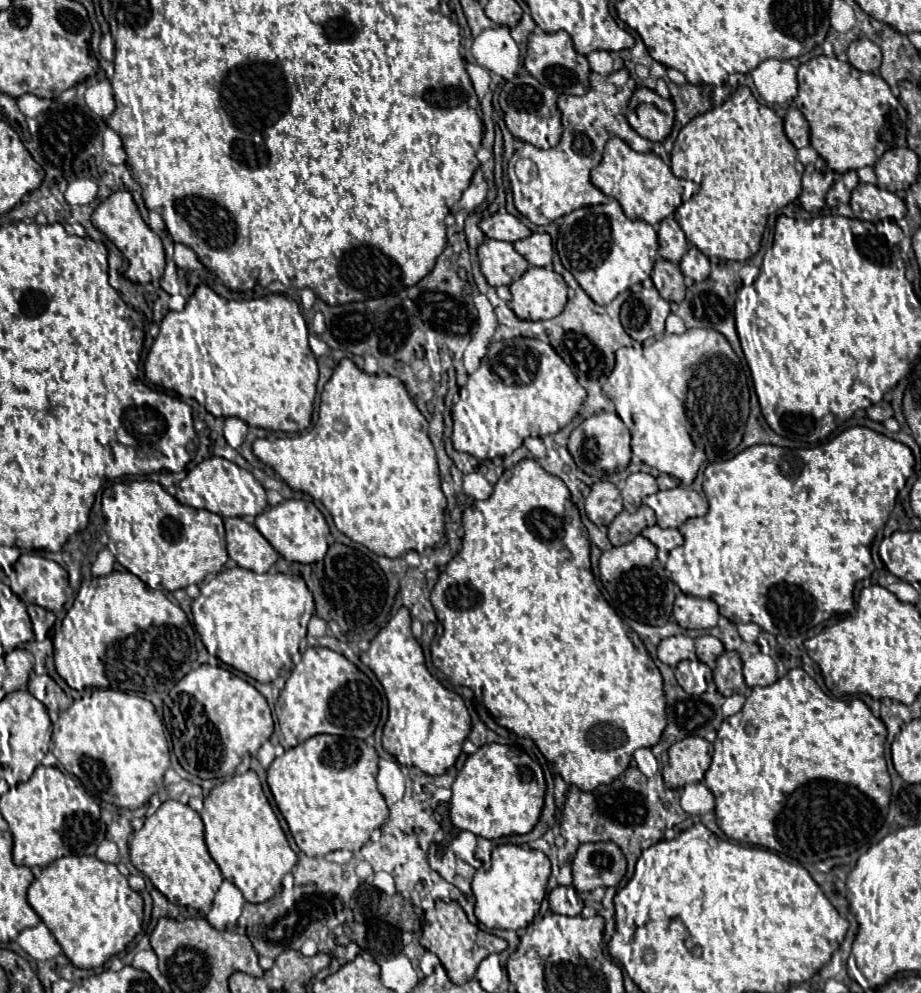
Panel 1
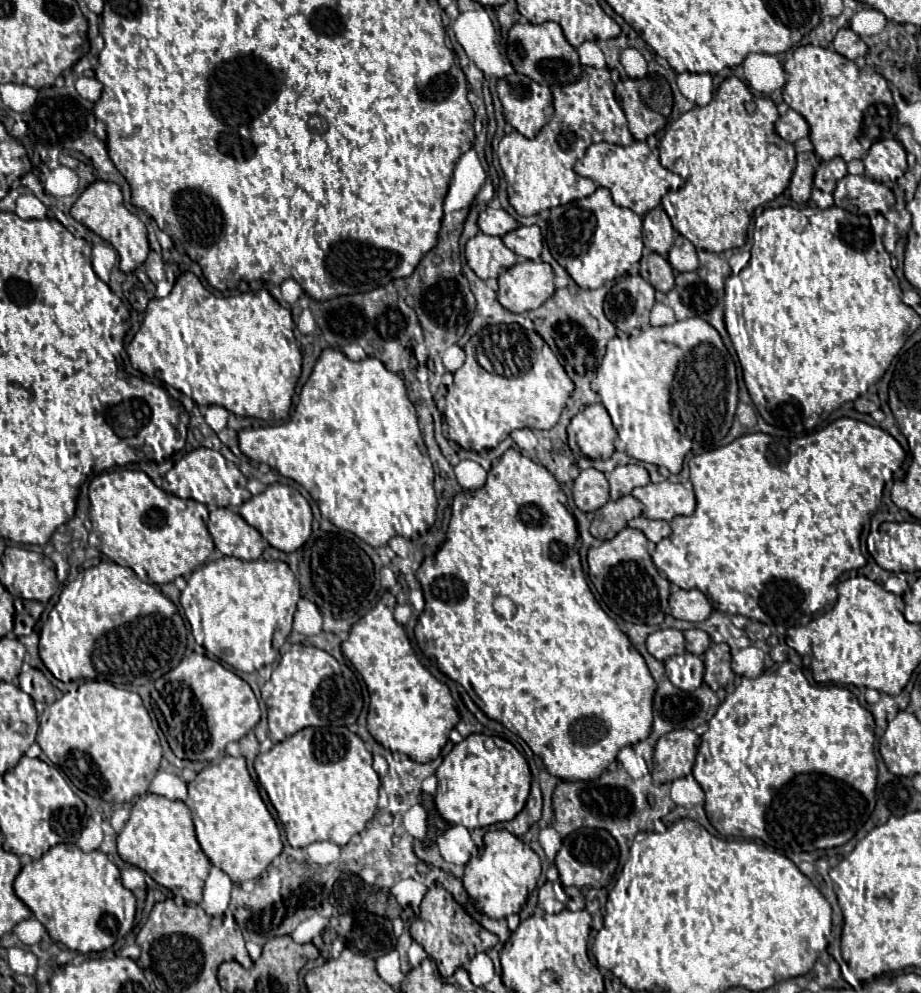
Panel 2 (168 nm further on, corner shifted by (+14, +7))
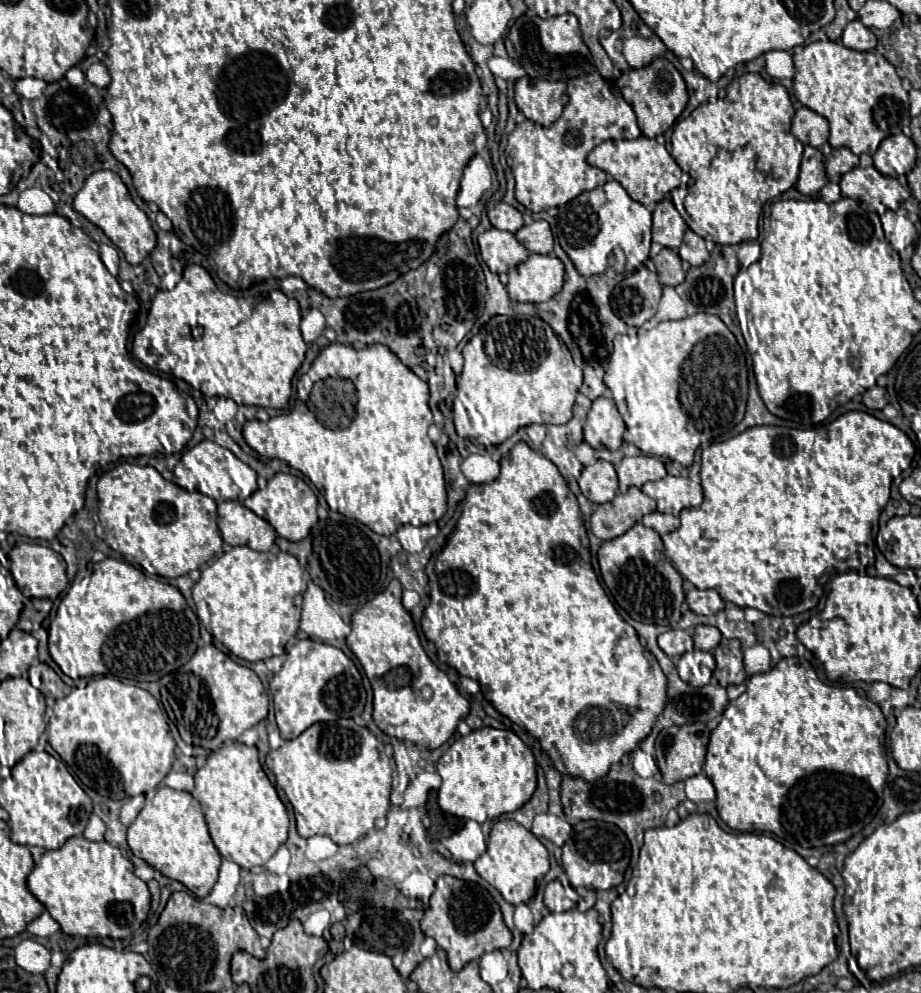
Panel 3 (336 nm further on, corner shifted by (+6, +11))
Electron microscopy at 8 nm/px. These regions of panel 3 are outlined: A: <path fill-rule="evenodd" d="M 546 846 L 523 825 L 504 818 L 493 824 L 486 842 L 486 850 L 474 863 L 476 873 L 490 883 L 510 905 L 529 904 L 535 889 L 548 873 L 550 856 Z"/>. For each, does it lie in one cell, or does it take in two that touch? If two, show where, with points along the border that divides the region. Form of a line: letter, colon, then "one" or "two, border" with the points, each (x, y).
A: one

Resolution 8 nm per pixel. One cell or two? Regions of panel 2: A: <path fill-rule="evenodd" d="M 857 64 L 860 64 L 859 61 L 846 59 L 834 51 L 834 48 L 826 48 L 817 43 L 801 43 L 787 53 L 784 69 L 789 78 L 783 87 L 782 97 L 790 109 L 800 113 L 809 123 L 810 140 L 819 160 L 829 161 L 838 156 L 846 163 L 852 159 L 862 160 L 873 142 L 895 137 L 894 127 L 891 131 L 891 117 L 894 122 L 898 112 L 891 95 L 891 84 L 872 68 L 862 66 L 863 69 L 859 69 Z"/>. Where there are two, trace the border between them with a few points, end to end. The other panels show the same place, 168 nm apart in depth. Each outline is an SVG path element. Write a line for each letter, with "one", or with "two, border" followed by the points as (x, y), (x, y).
A: one

